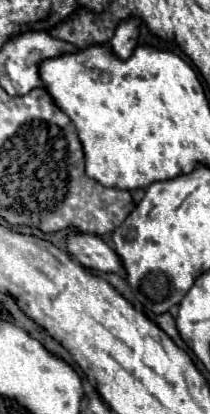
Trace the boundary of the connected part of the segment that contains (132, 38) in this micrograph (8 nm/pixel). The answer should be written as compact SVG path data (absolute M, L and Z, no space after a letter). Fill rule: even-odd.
M129 18L129 20L121 22L117 32L115 32L115 36L109 42L111 52L119 60L127 60L133 54L135 46L137 46L137 36L139 36L139 20Z

